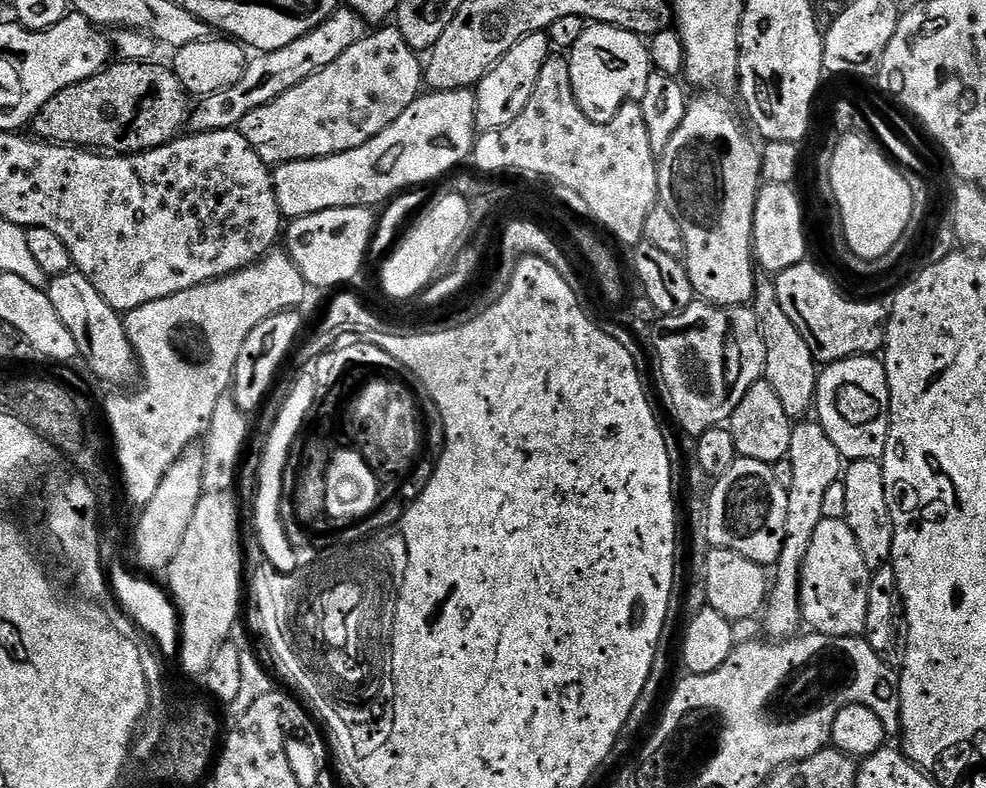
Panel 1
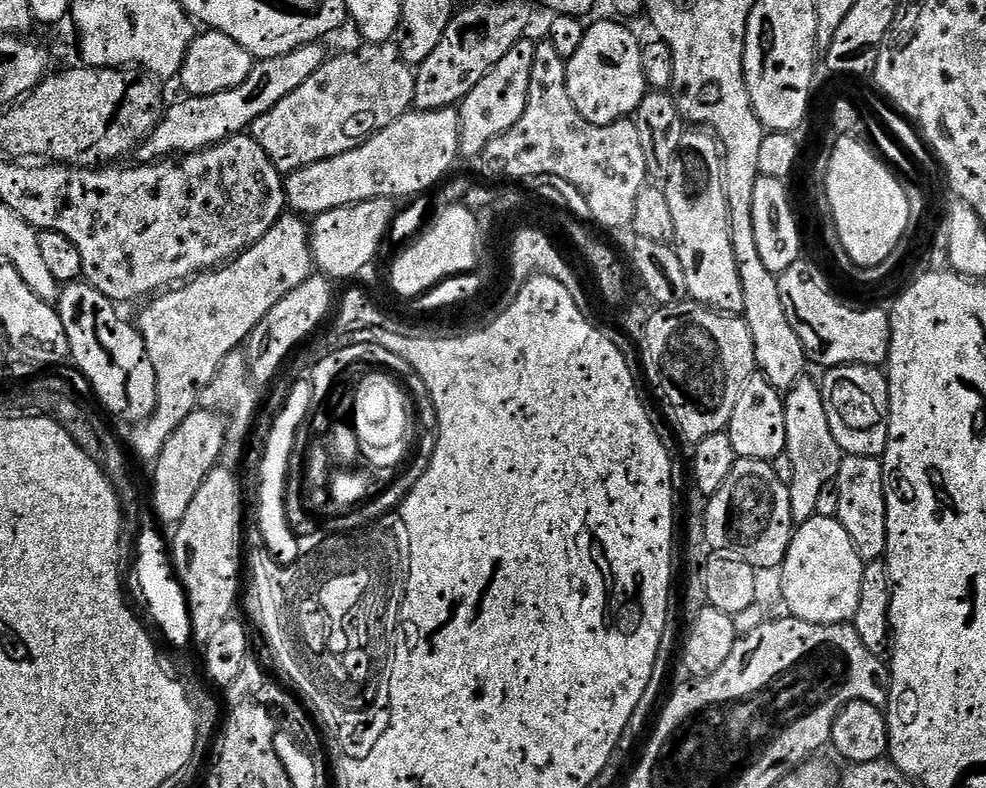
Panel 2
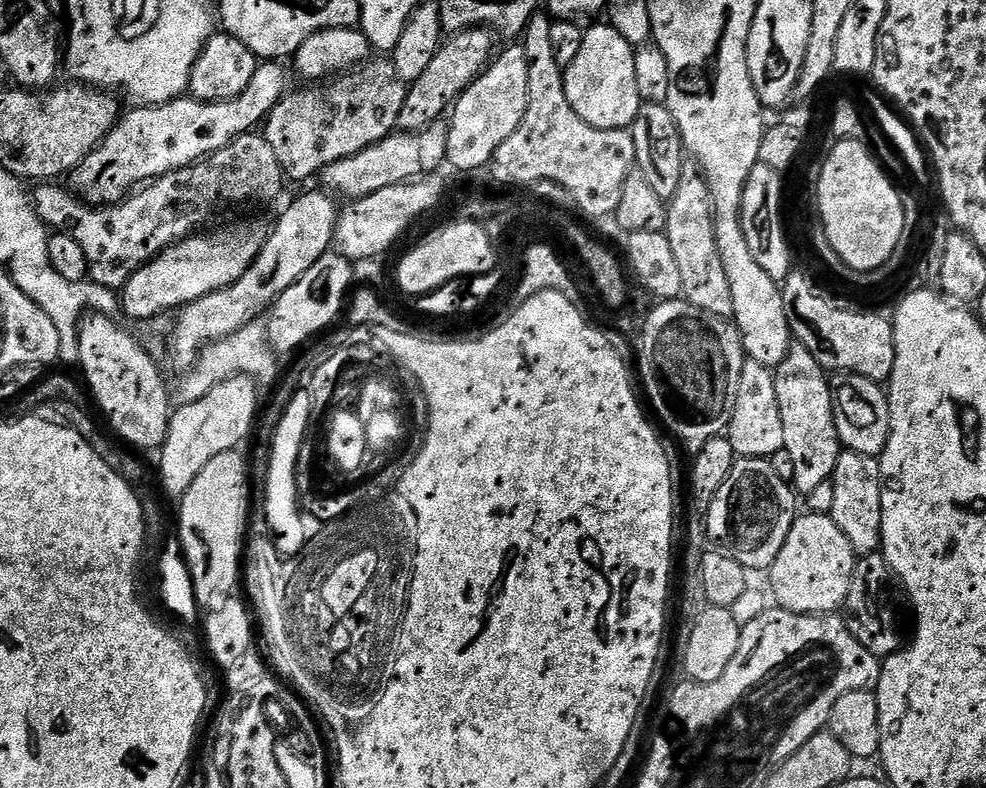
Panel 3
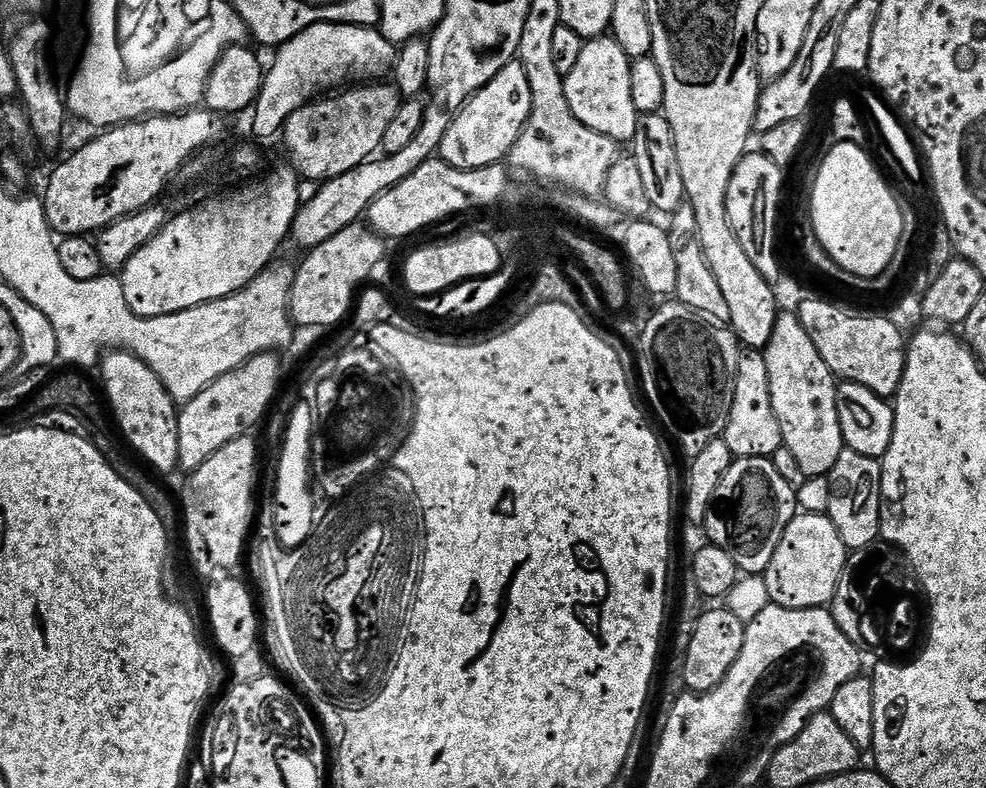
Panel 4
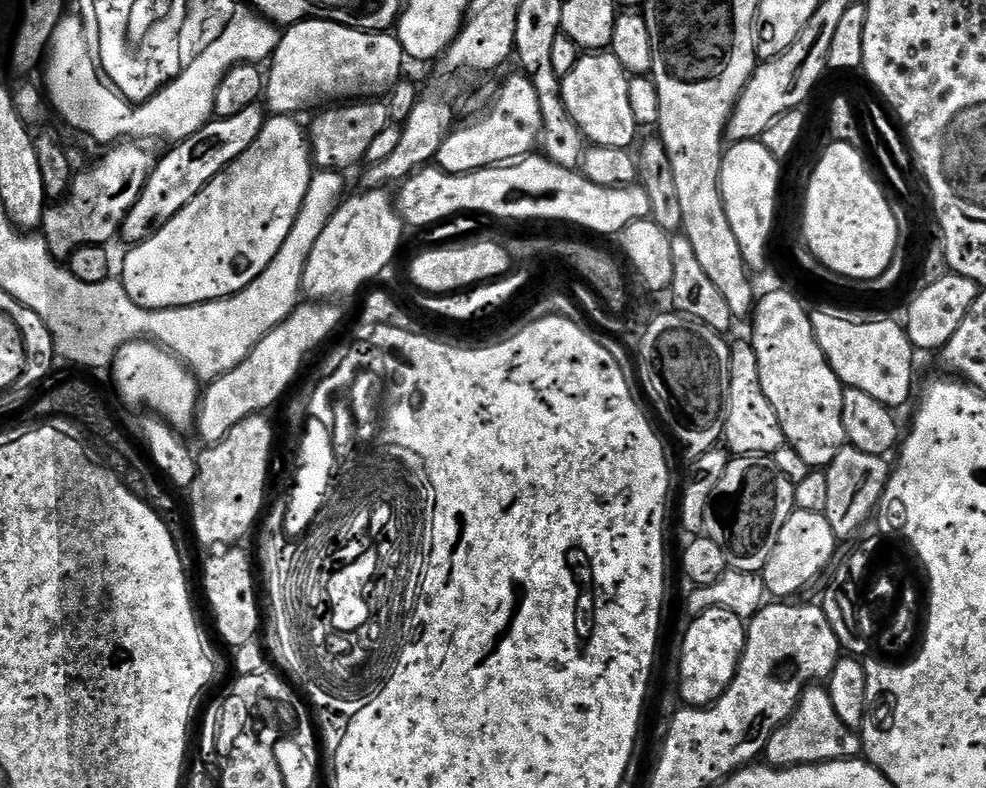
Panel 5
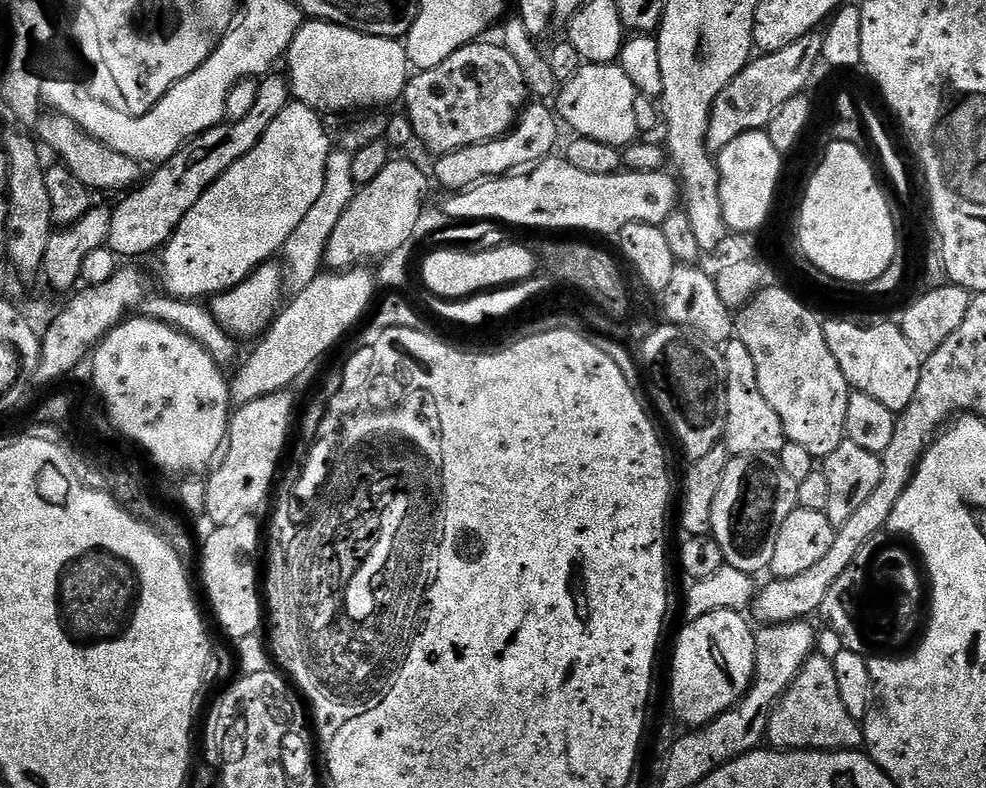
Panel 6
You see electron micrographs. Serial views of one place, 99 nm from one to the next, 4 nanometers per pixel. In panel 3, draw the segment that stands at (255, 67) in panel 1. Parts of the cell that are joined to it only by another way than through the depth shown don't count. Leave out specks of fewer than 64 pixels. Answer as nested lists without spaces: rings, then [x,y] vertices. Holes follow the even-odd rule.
[[[280,62],[257,63],[250,86],[238,98],[226,102],[181,98],[169,104],[136,106],[133,112],[125,111],[104,141],[70,174],[71,191],[85,204],[119,204],[137,186],[197,164],[205,156],[222,150],[234,138],[263,125],[273,106],[289,91],[288,72],[284,67]]]

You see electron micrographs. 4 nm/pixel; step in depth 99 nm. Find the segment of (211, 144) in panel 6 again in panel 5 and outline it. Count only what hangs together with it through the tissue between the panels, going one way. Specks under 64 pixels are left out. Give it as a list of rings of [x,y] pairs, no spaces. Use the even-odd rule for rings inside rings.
[[[263,103],[246,106],[246,110],[234,114],[234,118],[209,120],[202,126],[202,130],[169,147],[172,149],[161,160],[159,157],[155,161],[138,202],[134,202],[130,214],[126,214],[124,225],[120,228],[120,236],[125,240],[125,245],[141,244],[143,240],[162,230],[162,226],[166,226],[166,222],[170,222],[170,218],[174,218],[174,214],[178,214],[178,210],[182,210],[186,202],[193,200],[219,172],[226,170],[226,166],[234,162],[234,158],[250,150],[254,138],[262,134],[265,119],[266,108]]]

